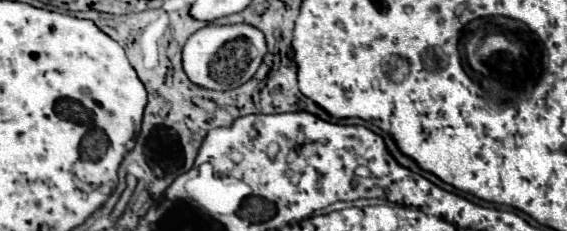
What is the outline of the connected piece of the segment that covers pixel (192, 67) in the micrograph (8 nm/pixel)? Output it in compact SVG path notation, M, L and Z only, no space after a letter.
M249 24L233 26L205 26L197 30L183 46L183 70L187 78L207 90L233 90L253 78L263 56L267 54L267 44L263 32Z

